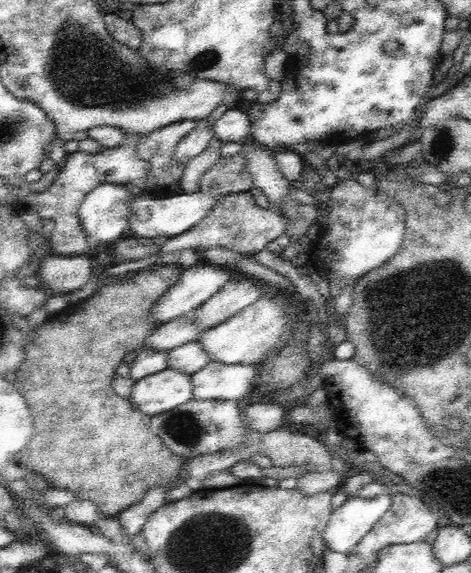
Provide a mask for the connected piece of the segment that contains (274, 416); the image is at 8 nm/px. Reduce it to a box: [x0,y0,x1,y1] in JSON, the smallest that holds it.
[243,401,287,432]

